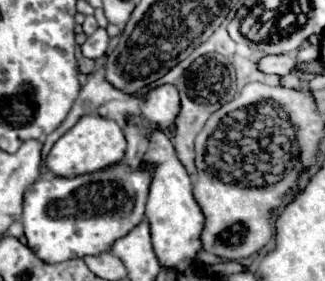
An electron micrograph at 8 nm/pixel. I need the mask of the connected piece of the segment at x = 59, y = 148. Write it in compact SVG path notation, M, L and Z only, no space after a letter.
M84 115L68 133L64 133L54 143L54 147L46 157L46 165L54 175L74 177L74 175L84 175L84 173L104 169L106 165L120 161L124 157L124 151L126 151L126 139L116 121L100 115Z

